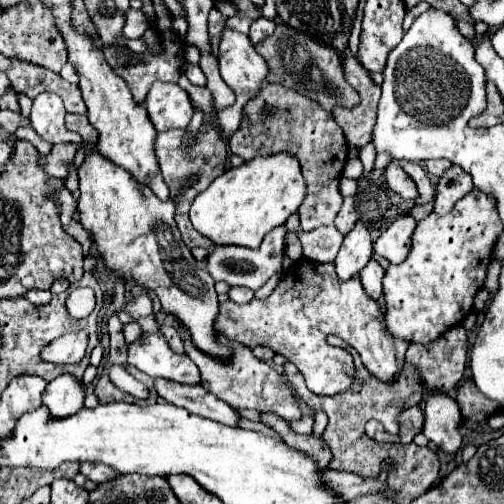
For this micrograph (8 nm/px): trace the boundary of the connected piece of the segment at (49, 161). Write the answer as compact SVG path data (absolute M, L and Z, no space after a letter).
M56 144L48 156L40 158L44 170L48 170L48 174L52 174L54 178L66 180L68 168L74 162L78 148L80 148L80 144Z

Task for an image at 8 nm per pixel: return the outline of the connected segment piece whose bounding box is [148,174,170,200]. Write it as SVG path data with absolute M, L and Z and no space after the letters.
M156 174L156 176L150 180L148 188L152 188L152 192L154 192L160 200L168 200L168 196L170 196L168 186L166 186L166 184L164 184L164 180L162 180L162 174Z

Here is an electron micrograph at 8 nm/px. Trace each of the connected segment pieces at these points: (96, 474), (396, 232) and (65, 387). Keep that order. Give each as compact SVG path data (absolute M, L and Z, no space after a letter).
M82 462L80 472L82 472L84 476L88 476L88 478L90 478L92 482L96 482L96 484L110 482L110 480L114 480L114 478L120 476L118 470L112 470L110 466L106 466L106 464L102 464L102 462Z
M402 216L398 220L394 220L388 230L376 240L374 244L374 252L384 256L388 262L392 264L400 264L404 262L404 258L410 252L410 244L412 244L412 232L416 228L416 220L412 216Z
M60 376L46 386L42 404L48 408L50 418L68 418L84 406L84 384L72 376Z

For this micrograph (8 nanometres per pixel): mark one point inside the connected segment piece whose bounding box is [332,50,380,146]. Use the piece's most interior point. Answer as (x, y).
(358, 123)

